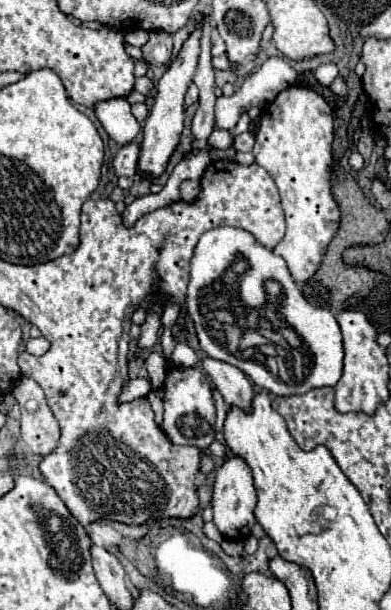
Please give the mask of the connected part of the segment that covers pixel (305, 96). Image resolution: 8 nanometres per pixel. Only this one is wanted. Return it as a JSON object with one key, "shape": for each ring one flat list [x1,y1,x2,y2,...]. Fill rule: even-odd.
{"shape":[[289,87,261,113,255,133,255,163,275,181,285,211,287,231,273,249,281,255,295,283,307,283,321,267,327,245,341,223,339,203,331,195,333,175,333,111,317,91,309,87]]}

